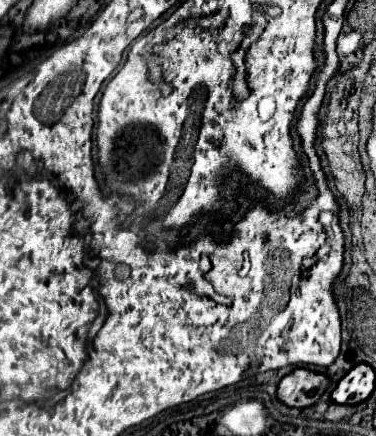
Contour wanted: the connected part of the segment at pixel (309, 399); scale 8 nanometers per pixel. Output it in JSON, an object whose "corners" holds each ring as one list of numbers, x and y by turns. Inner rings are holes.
{"corners":[[296,368,280,380,276,394,278,400,290,408,306,408,316,404,316,400,324,394,328,384,328,376,316,374,306,368]]}

